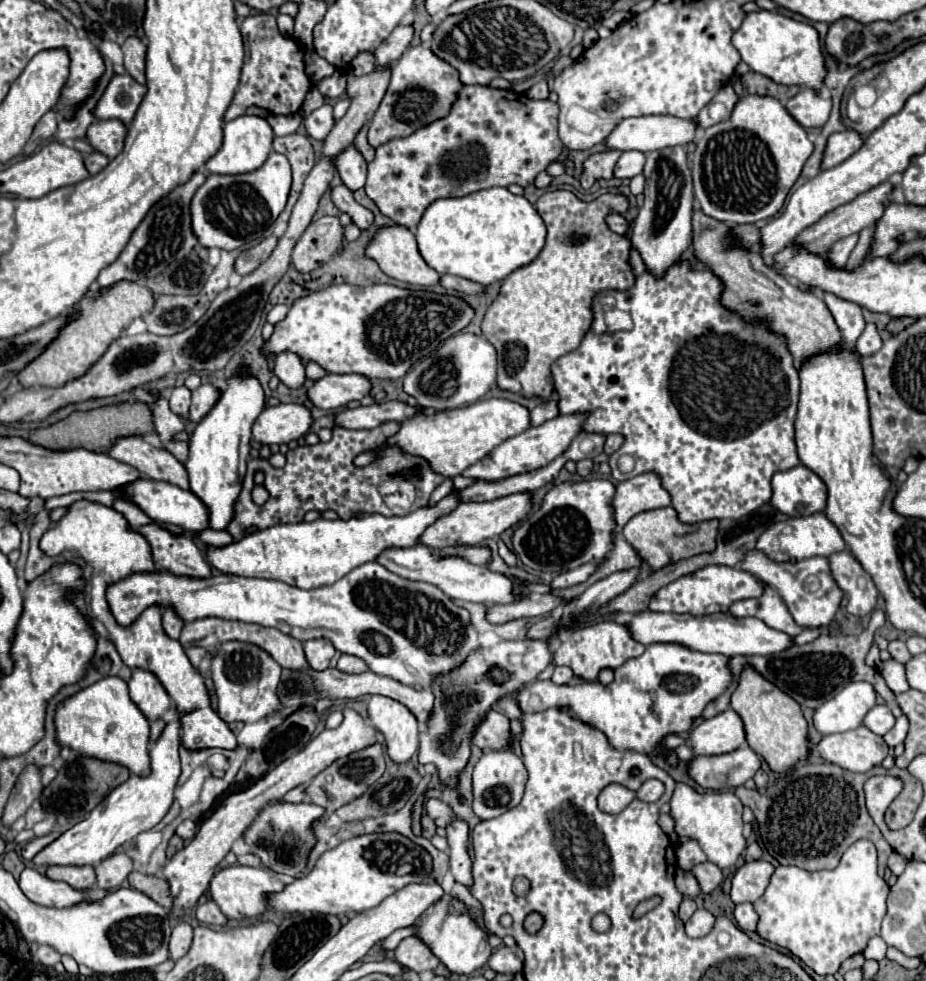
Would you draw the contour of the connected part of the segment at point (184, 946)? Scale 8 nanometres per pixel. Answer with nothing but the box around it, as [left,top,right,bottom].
[169,922,193,960]

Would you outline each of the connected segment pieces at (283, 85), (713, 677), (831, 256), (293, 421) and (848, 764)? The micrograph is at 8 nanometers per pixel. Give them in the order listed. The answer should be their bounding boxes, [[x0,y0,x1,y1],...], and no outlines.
[[225,14,311,120],[517,642,731,766],[827,234,859,268],[253,404,311,444],[815,726,889,772]]

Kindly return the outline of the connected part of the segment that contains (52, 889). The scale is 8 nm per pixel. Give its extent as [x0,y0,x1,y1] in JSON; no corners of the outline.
[19,868,107,908]

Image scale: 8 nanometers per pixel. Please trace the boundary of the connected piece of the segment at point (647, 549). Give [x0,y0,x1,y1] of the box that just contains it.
[623,506,719,570]

